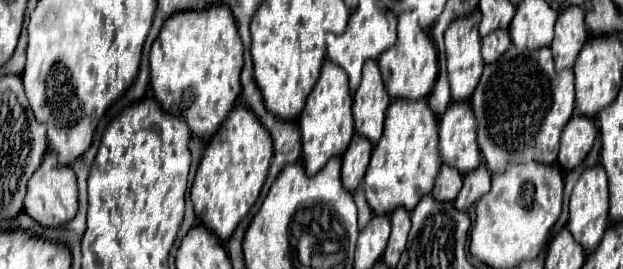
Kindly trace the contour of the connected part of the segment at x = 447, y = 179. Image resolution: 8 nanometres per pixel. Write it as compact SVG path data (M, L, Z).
M442 167L440 175L436 179L432 197L436 201L440 201L440 203L454 201L456 195L460 193L460 187L462 187L462 175L456 173L456 171L452 171L452 167Z

